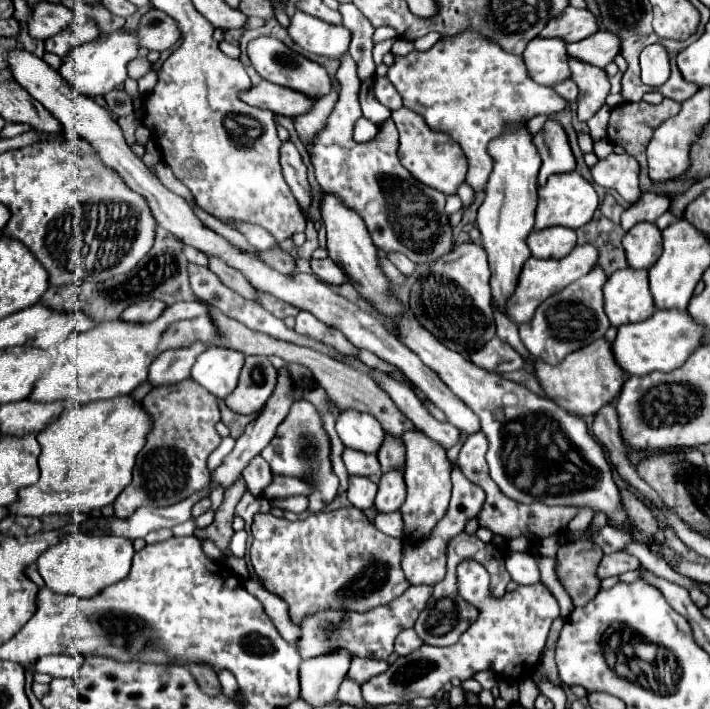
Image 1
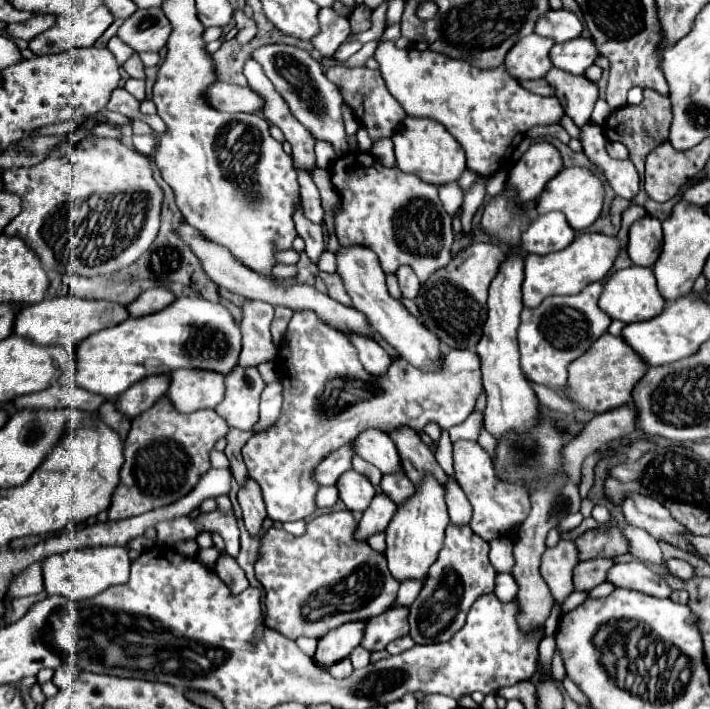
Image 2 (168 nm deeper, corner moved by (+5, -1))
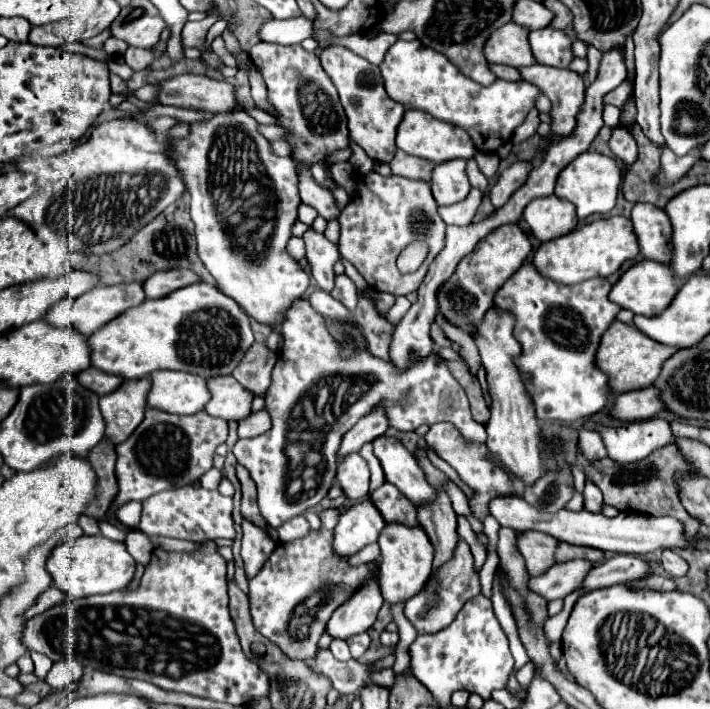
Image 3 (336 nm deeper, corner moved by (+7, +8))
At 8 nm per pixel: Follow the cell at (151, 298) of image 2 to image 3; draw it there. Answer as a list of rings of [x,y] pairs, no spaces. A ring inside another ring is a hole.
[[[174,268],[174,270],[164,270],[164,272],[154,272],[146,282],[144,282],[144,292],[146,298],[162,298],[178,288],[184,288],[188,284],[198,282],[200,276],[188,268]]]

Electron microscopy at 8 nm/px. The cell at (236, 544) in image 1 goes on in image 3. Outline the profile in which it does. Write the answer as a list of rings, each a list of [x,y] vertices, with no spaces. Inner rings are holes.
[[[196,486],[172,488],[168,492],[158,492],[148,500],[142,500],[140,530],[148,536],[168,536],[192,542],[230,538],[234,540],[234,520],[232,520],[232,498],[222,496],[218,490],[206,490]]]

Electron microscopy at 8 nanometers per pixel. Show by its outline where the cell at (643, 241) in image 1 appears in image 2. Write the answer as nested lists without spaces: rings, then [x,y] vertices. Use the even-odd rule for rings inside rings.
[[[646,215],[630,227],[626,253],[634,265],[652,267],[662,251],[662,227],[660,221]]]

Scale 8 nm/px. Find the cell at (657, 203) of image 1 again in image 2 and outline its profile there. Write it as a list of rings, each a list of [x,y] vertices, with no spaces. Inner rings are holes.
[[[630,205],[628,209],[624,209],[618,239],[610,239],[600,233],[582,233],[574,239],[572,245],[568,245],[562,251],[556,251],[550,255],[526,255],[528,261],[524,267],[522,303],[526,307],[538,307],[550,295],[574,295],[574,293],[580,293],[588,283],[604,279],[616,259],[616,251],[624,247],[628,241],[630,225],[644,215],[646,215],[646,209],[640,205]]]

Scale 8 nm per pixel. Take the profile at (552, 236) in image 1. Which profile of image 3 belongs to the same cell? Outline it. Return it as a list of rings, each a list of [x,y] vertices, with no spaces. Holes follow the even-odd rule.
[[[544,196],[532,200],[524,210],[524,220],[528,222],[530,232],[540,240],[554,240],[572,232],[578,224],[576,206],[558,196]]]

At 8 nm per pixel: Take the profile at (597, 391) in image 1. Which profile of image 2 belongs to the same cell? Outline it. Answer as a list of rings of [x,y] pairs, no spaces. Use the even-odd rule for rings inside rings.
[[[604,333],[584,355],[568,365],[568,383],[564,395],[586,411],[604,413],[630,403],[630,389],[642,379],[642,373],[646,373],[646,369],[648,367],[642,365],[638,357],[634,357],[634,351],[622,341],[622,337]]]

